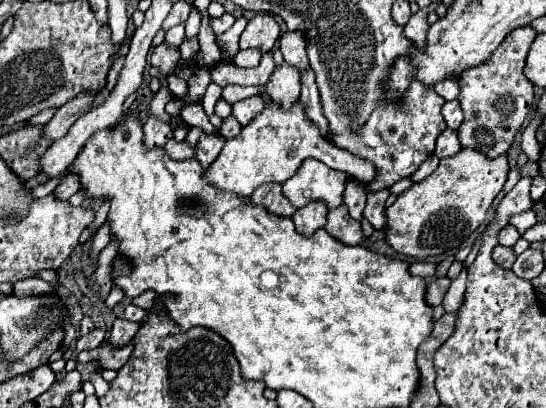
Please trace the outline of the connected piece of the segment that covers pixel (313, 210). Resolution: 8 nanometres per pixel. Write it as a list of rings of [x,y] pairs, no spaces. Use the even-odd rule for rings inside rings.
[[[320,200],[298,208],[292,216],[292,220],[296,224],[296,232],[310,236],[314,230],[318,230],[326,224],[326,214],[328,214],[328,206]]]

